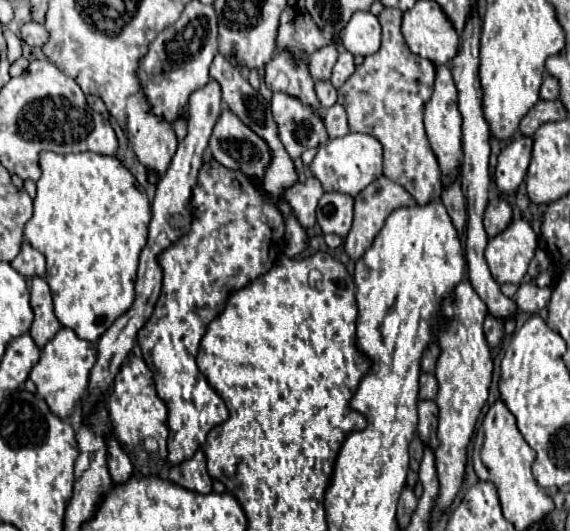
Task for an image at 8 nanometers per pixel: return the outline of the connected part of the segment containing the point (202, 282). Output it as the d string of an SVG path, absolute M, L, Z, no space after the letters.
M213 157L203 161L187 207L193 215L189 233L157 257L163 269L161 295L153 315L137 333L141 355L155 377L157 395L169 409L169 465L191 459L205 443L205 433L229 417L225 401L195 363L197 347L201 335L205 335L205 327L209 327L209 319L221 313L229 291L245 287L245 283L251 283L257 275L273 267L285 233L285 219L277 201L289 203L301 227L311 229L323 193L321 181L311 175L305 183L297 181L283 189L279 197L273 197L267 195L255 179L223 167Z

